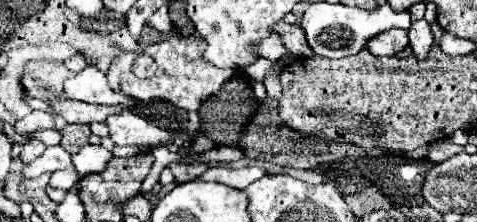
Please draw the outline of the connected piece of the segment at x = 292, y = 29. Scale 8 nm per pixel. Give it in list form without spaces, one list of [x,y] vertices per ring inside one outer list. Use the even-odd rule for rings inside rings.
[[[284,21],[276,23],[276,27],[272,27],[272,33],[278,33],[282,37],[282,43],[288,51],[292,51],[296,57],[310,57],[312,49],[306,43],[304,31],[298,25],[288,25]]]

